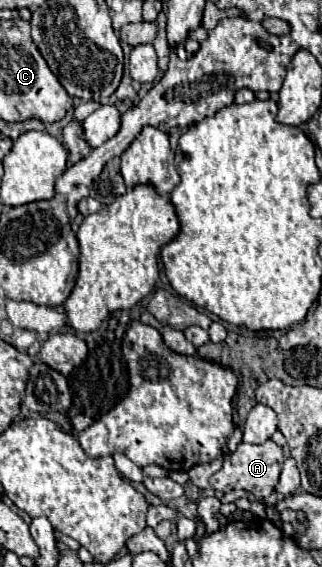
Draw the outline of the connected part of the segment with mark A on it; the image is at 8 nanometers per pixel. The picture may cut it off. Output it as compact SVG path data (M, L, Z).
M267 440L265 444L259 444L259 446L241 442L237 446L237 450L225 458L223 468L209 478L209 484L211 484L211 488L215 492L245 490L245 492L253 494L259 500L267 500L271 496L271 492L275 490L277 482L279 482L279 472L281 472L283 460L285 460L283 458L283 450L273 440Z

